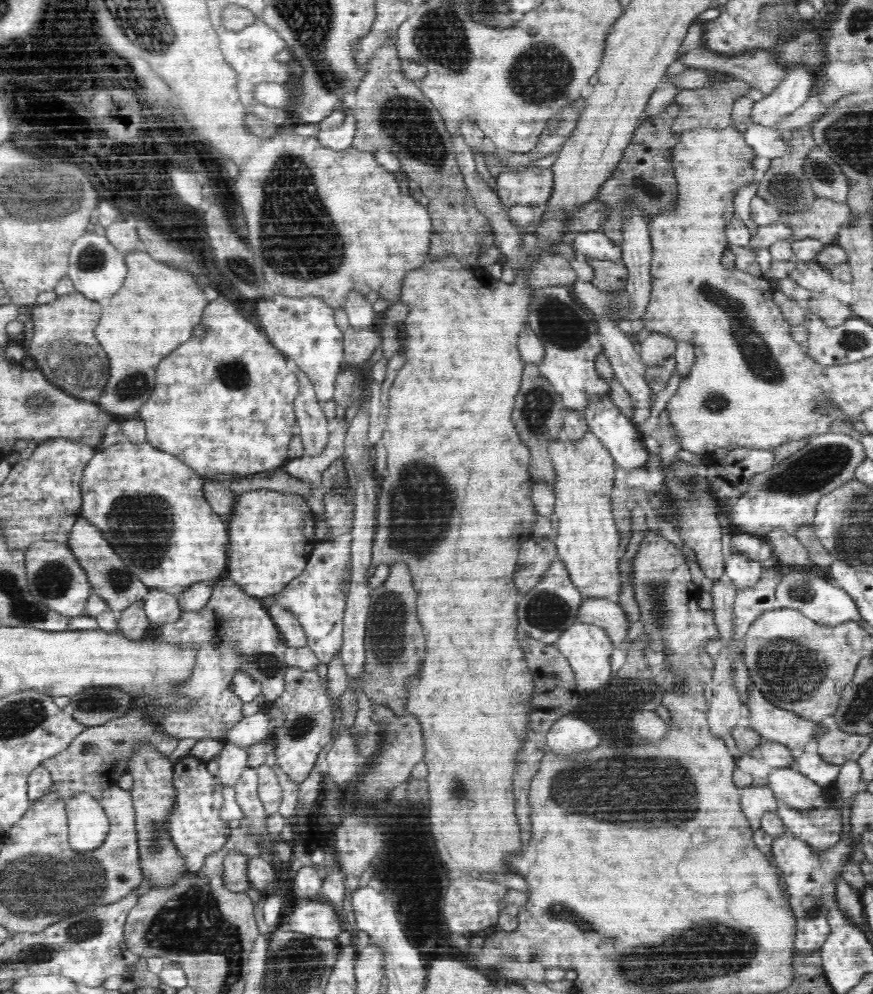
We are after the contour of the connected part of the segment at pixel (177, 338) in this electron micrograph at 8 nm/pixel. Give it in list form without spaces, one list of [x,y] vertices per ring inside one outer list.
[[[130,252],[125,258],[130,268],[128,276],[118,294],[112,296],[110,306],[102,312],[100,324],[96,326],[96,338],[110,358],[110,378],[98,404],[102,410],[120,416],[140,411],[156,384],[156,364],[178,348],[182,340],[192,336],[192,328],[198,326],[202,318],[202,308],[208,304],[204,290],[198,288],[188,272],[168,268],[152,260],[146,252]]]

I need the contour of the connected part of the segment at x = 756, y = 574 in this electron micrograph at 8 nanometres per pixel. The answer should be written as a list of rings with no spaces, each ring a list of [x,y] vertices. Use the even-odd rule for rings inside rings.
[[[740,551],[726,552],[724,577],[734,584],[736,590],[755,587],[763,573],[760,561],[753,561]]]

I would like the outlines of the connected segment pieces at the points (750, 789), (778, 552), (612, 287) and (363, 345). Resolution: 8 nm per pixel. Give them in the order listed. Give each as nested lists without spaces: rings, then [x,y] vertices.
[[[750,785],[741,788],[740,804],[743,814],[747,818],[750,828],[754,831],[761,828],[761,816],[772,812],[777,814],[778,799],[767,785]]]
[[[776,528],[776,530],[772,530],[766,535],[766,539],[772,545],[772,555],[776,557],[778,566],[804,564],[802,567],[818,568],[816,564],[811,566],[812,562],[809,559],[807,550],[795,535],[790,535],[782,528]]]
[[[592,257],[582,258],[594,270],[591,283],[604,292],[615,292],[623,290],[627,284],[627,268],[624,262],[608,260],[596,260]]]
[[[349,327],[343,332],[345,365],[360,367],[366,362],[374,350],[381,346],[381,337],[377,328],[366,330]]]

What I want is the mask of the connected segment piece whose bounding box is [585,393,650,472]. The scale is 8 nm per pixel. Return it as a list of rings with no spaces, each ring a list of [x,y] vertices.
[[[609,393],[604,394],[602,398],[598,398],[596,402],[588,403],[586,408],[586,421],[590,431],[592,431],[602,442],[602,445],[609,450],[612,459],[625,472],[633,470],[646,469],[648,464],[649,453],[642,442],[642,436],[637,431],[637,428],[627,419],[627,416],[616,407]]]

